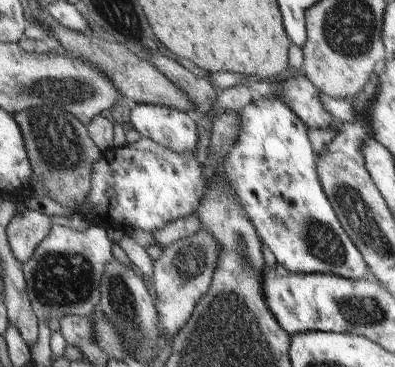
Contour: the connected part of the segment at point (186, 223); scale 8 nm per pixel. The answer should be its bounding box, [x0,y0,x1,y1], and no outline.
[146,212,203,261]

